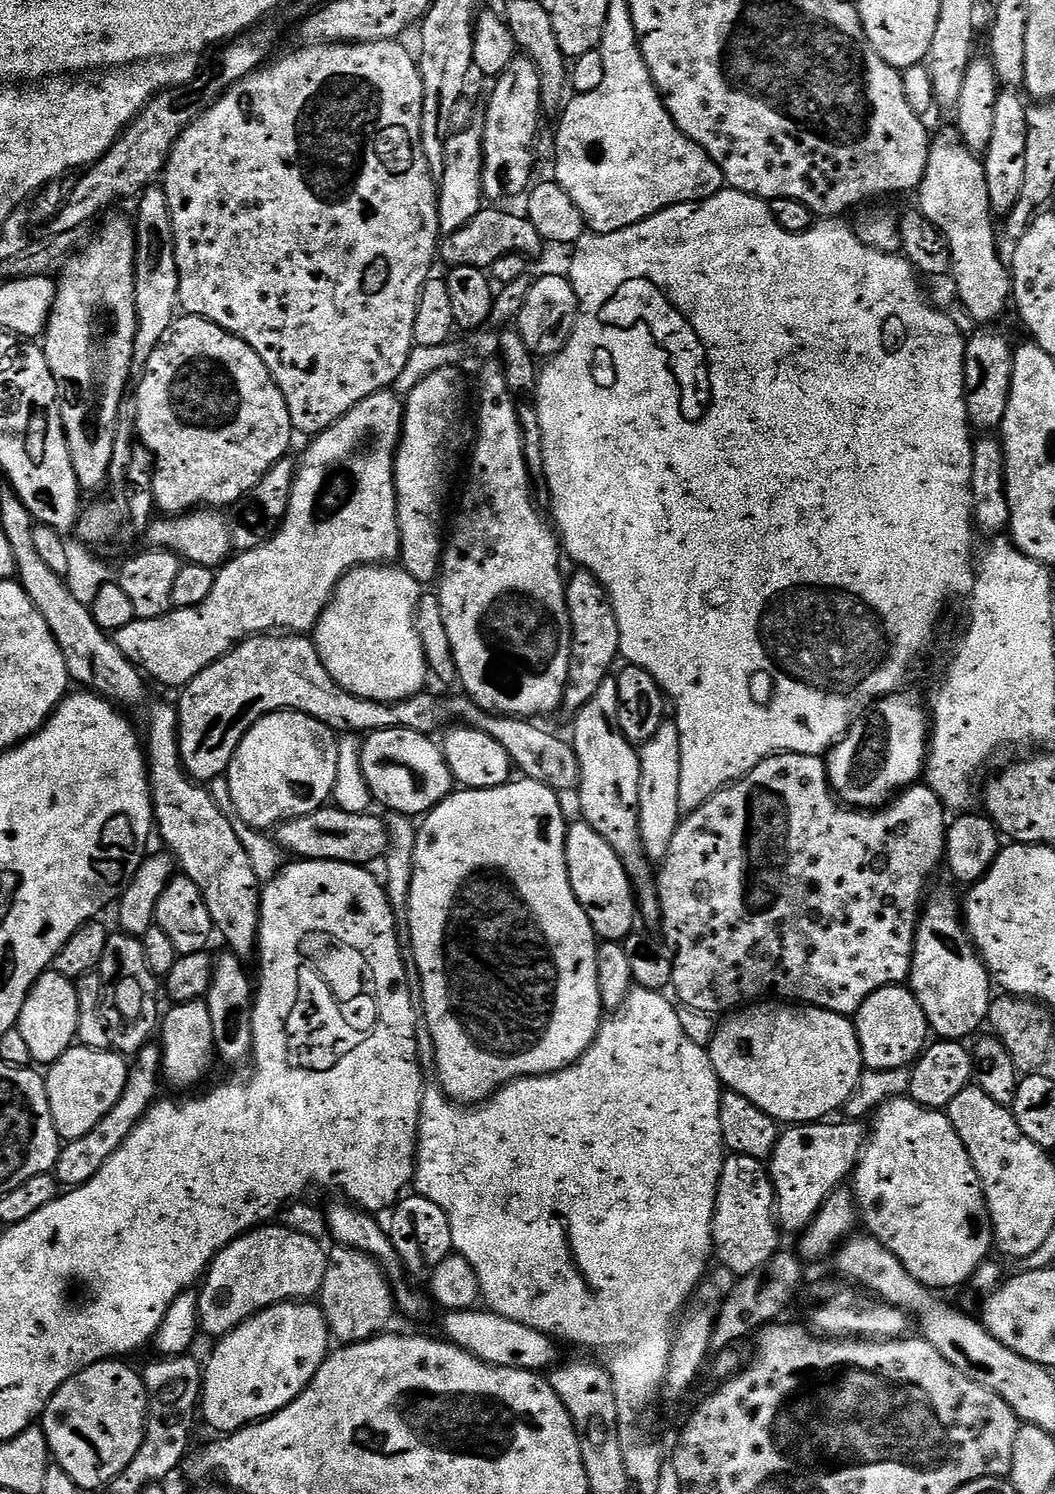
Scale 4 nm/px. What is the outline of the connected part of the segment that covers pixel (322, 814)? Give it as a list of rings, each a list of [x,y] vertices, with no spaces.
[[[325,806],[318,809],[317,812],[311,812],[293,820],[285,820],[283,824],[276,825],[274,840],[285,853],[293,852],[293,857],[302,860],[337,860],[347,864],[368,866],[371,865],[371,860],[379,861],[388,851],[388,830],[385,821],[372,815],[368,812],[350,814],[335,806]]]

